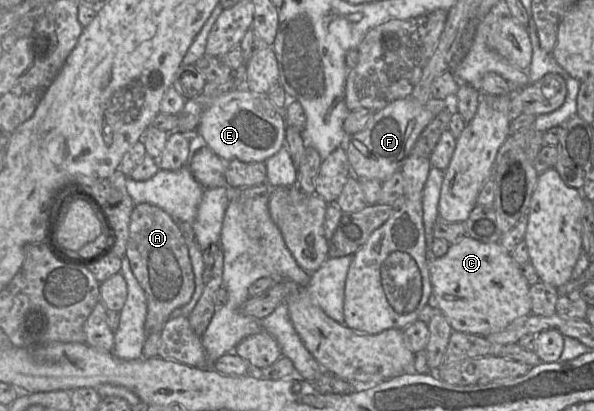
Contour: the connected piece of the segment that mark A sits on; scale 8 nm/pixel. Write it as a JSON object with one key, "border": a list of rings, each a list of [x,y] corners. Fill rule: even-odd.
{"border":[[[148,203],[135,205],[130,217],[126,257],[146,296],[146,334],[161,332],[170,314],[186,305],[195,289],[188,247],[178,223],[157,206]]]}

